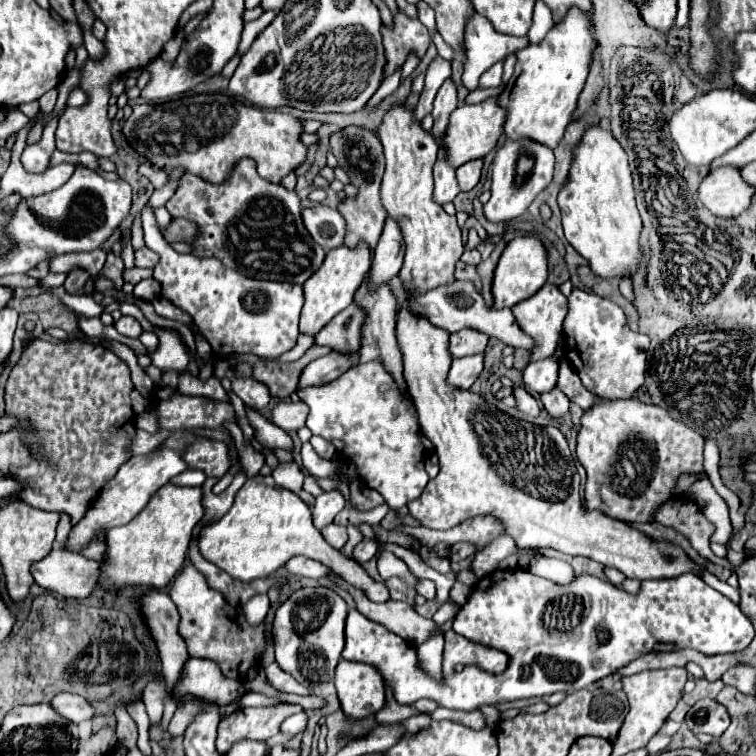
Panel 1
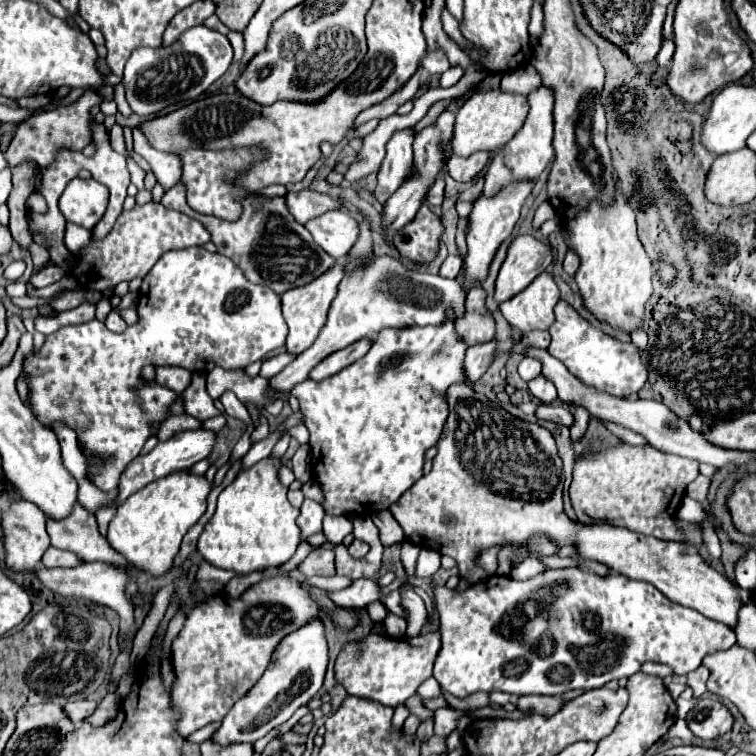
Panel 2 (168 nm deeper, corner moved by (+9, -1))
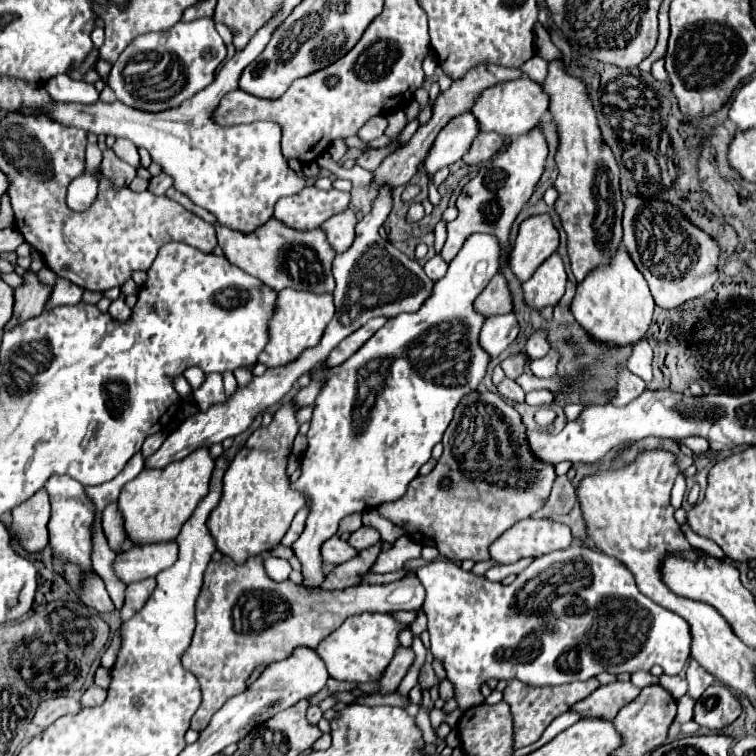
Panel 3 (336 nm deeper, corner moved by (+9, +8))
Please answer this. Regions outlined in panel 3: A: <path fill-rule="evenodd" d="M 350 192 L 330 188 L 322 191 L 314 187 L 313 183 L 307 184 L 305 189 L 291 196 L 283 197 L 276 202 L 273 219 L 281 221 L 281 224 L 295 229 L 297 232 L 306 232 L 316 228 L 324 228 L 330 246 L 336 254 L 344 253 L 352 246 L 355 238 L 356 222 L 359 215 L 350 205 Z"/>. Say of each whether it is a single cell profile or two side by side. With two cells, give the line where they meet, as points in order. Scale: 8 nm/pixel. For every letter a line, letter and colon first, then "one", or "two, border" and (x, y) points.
A: two, border (350, 207), (330, 216), (321, 227)

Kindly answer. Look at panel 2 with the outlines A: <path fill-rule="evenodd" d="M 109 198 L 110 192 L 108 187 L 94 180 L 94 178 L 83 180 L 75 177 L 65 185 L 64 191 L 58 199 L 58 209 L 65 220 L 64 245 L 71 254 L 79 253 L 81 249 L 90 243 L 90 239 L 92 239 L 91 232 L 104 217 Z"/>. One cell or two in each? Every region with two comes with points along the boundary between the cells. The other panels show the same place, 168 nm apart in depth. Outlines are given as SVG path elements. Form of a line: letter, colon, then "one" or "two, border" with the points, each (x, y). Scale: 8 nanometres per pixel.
A: two, border (65, 222), (71, 221), (91, 231)

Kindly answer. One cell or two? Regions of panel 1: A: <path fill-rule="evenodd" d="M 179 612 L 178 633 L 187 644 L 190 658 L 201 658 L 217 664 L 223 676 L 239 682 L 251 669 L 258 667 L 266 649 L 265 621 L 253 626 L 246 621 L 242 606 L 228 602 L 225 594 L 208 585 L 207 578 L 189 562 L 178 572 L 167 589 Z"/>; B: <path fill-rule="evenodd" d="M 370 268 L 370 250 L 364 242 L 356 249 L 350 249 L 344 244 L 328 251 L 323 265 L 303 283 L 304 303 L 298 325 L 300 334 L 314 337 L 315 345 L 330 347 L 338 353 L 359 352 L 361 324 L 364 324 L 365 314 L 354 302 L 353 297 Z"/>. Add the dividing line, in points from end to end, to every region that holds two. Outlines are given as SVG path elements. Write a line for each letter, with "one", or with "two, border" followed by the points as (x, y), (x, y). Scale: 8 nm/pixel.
A: one
B: two, border (354, 302), (343, 308), (314, 337)

